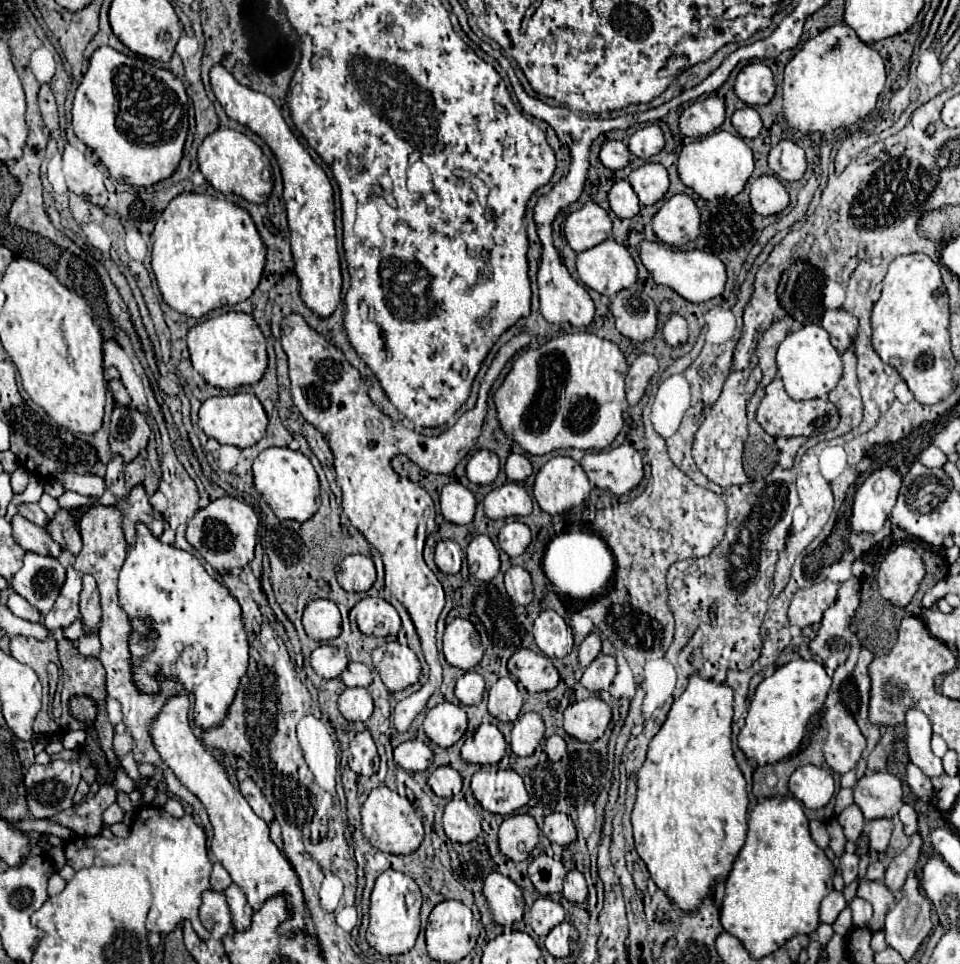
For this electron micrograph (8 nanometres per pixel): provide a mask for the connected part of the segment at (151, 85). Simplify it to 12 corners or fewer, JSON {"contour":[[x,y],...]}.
{"contour":[[101,46],[73,130],[111,178],[169,178],[189,128],[185,86]]}

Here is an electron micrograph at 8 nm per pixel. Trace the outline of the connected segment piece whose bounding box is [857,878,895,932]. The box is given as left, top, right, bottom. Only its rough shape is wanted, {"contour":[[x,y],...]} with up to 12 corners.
{"contour":[[861,878],[857,896],[873,904],[867,928],[883,930],[895,896],[883,882]]}

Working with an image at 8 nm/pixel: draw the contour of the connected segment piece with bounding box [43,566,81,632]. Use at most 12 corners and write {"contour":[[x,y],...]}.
{"contour":[[69,566],[61,594],[45,616],[49,632],[79,616],[81,576]]}

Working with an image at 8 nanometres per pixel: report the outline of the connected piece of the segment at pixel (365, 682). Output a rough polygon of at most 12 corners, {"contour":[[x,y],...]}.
{"contour":[[349,662],[341,674],[347,688],[367,688],[373,672],[361,662]]}

